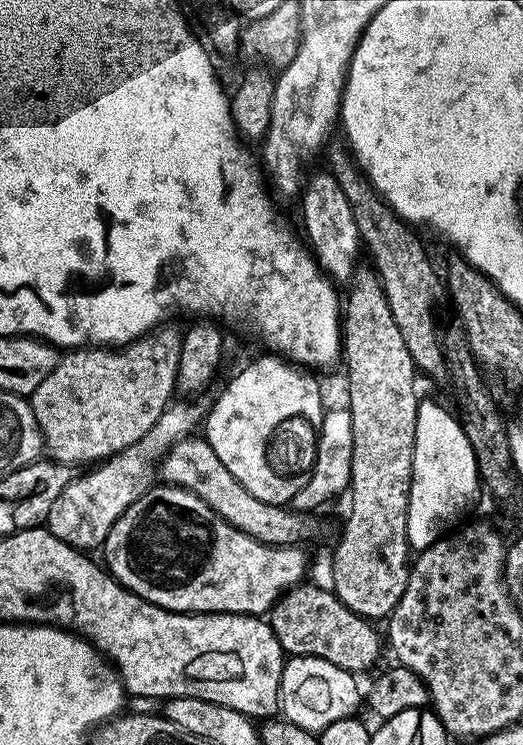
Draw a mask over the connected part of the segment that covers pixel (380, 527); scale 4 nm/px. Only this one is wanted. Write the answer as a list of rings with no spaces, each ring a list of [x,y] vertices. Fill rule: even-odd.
[[[368,266],[357,267],[356,271],[353,272],[350,283],[347,285],[348,288],[348,300],[346,296],[346,303],[342,308],[342,364],[348,367],[348,401],[346,401],[346,407],[350,414],[350,422],[352,423],[352,483],[350,485],[350,497],[352,496],[352,505],[348,508],[348,517],[344,520],[344,533],[340,536],[340,541],[336,544],[336,553],[332,556],[332,584],[330,583],[331,591],[335,592],[336,597],[339,598],[342,603],[346,605],[350,610],[354,610],[358,615],[367,618],[372,622],[380,622],[385,618],[392,615],[393,610],[398,606],[398,602],[402,598],[402,594],[406,590],[408,585],[408,573],[410,571],[410,549],[407,542],[407,502],[408,495],[410,494],[411,488],[411,466],[412,466],[412,455],[414,454],[415,448],[415,423],[418,419],[419,404],[422,401],[421,397],[416,396],[416,376],[418,377],[418,369],[415,362],[410,358],[410,350],[406,350],[406,342],[402,338],[402,334],[398,331],[398,325],[394,323],[394,314],[390,314],[390,302],[386,302],[386,294],[382,290],[380,285],[380,279],[376,277],[375,271]]]

